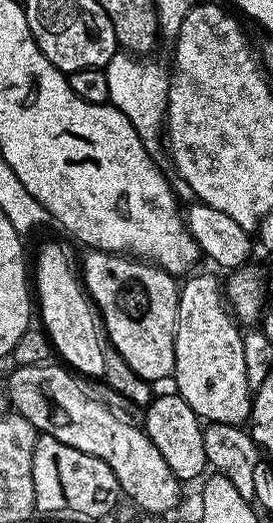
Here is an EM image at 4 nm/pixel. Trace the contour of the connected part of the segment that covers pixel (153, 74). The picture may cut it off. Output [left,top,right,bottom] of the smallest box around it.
[105,51,169,147]

